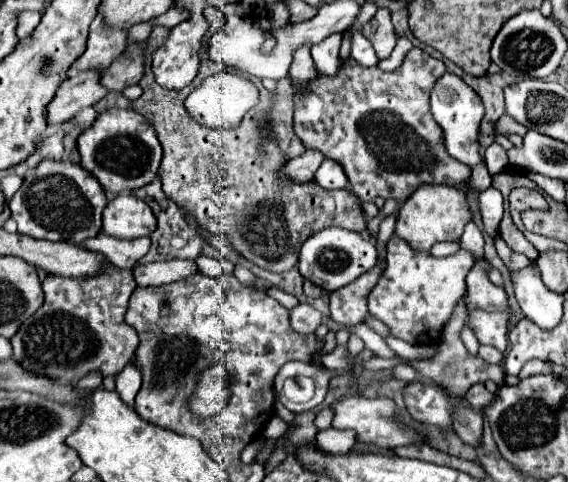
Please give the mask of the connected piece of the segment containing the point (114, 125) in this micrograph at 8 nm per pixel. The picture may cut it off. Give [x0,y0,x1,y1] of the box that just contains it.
[78,109,162,193]

